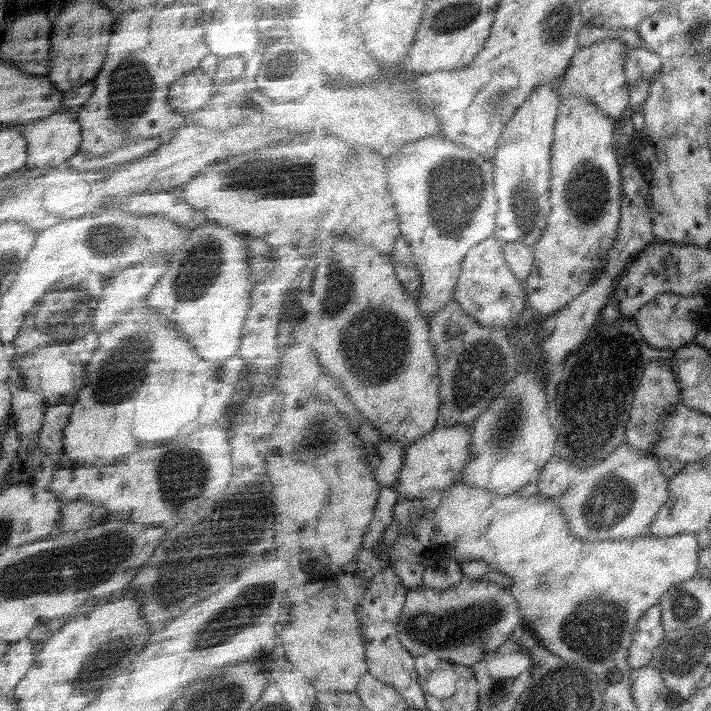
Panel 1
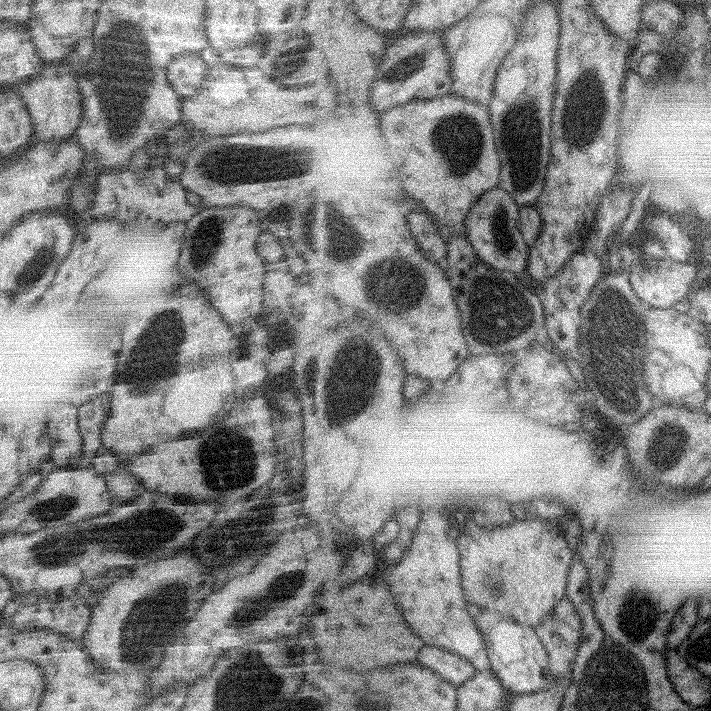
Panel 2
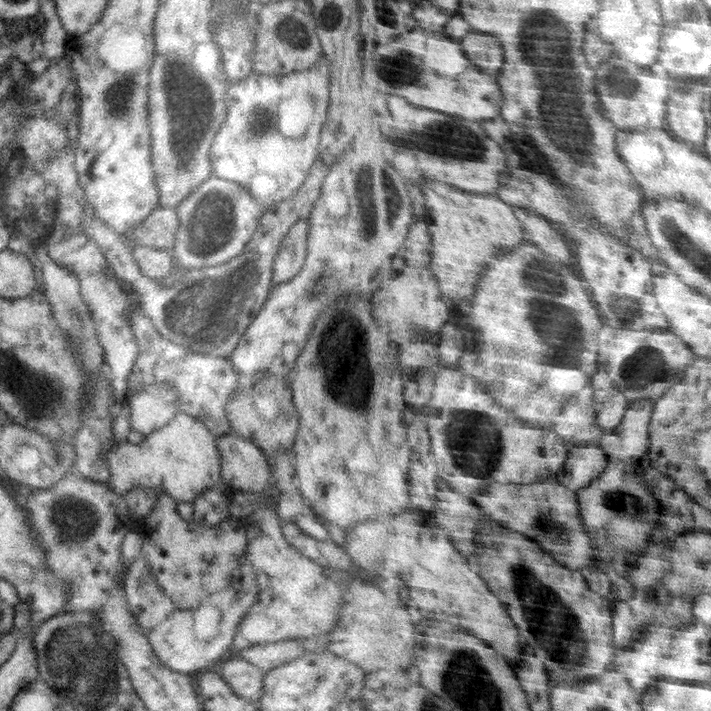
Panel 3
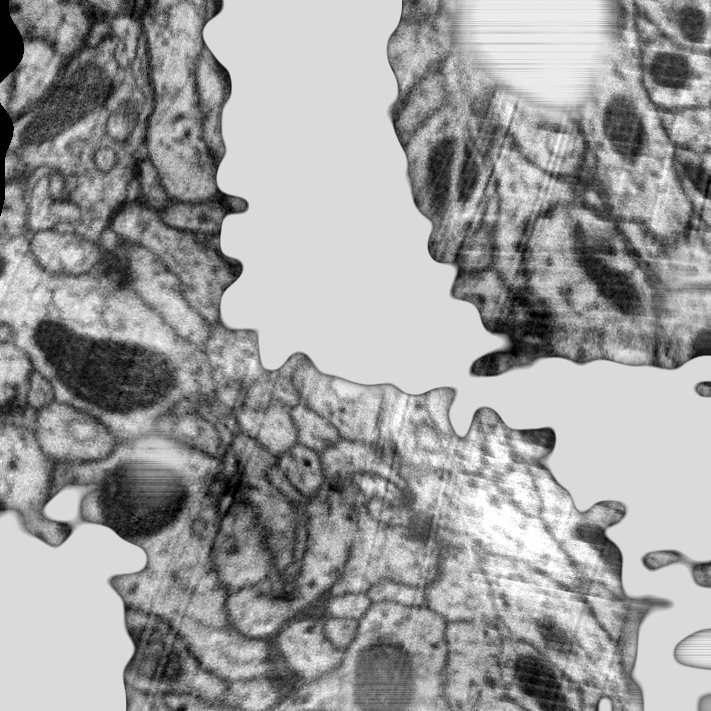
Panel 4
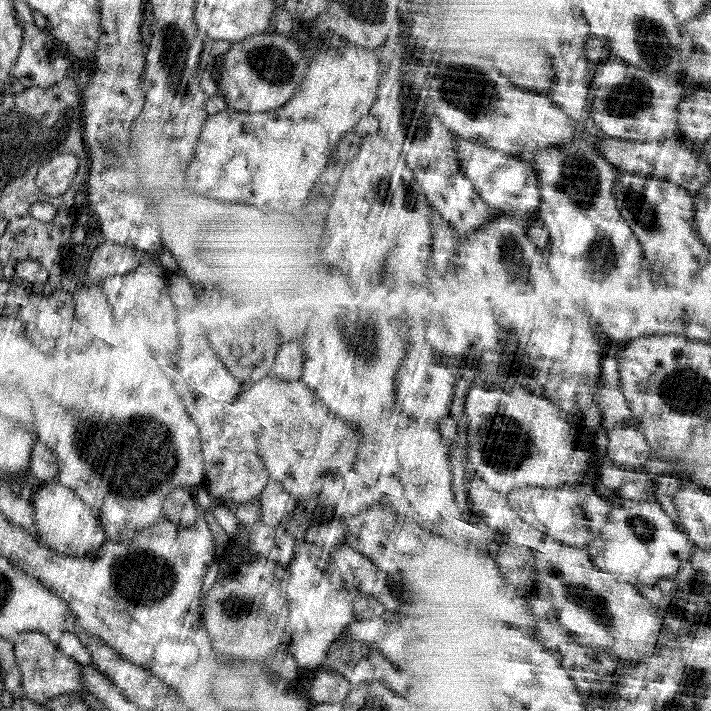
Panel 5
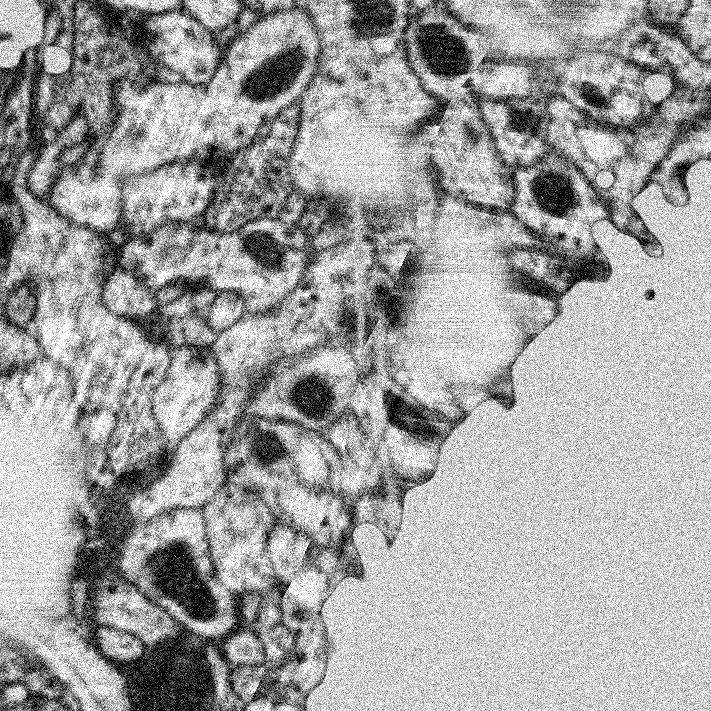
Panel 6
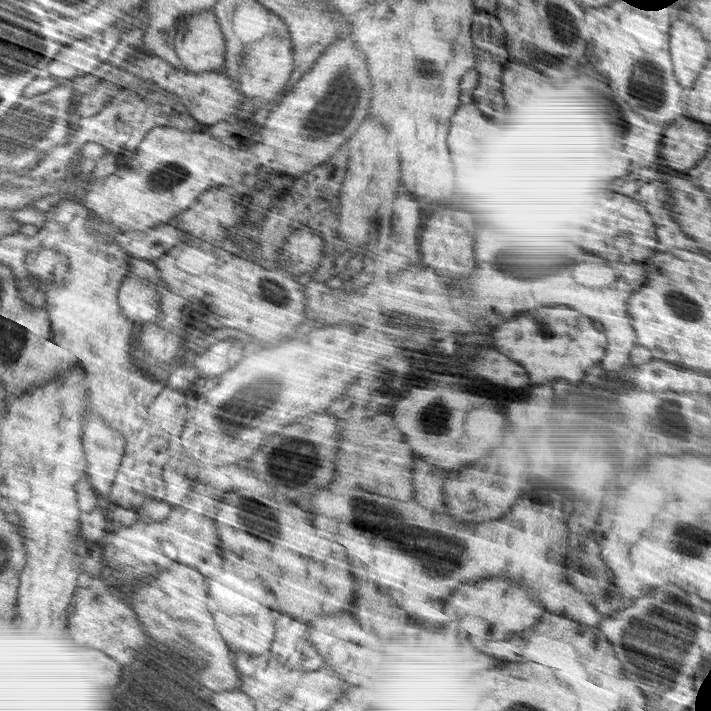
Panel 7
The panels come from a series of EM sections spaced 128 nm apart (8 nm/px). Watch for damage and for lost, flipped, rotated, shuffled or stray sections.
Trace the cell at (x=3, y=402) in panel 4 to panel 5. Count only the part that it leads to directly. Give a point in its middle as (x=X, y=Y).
(x=4, y=445)

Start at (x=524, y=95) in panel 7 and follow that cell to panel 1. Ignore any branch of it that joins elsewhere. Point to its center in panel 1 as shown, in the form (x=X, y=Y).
(x=183, y=95)

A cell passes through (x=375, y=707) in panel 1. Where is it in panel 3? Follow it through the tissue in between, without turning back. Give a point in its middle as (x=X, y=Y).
(x=266, y=656)

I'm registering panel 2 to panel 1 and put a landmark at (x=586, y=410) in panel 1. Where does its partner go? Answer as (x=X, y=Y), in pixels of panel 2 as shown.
(x=605, y=358)

